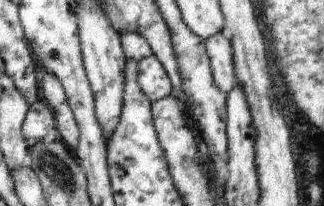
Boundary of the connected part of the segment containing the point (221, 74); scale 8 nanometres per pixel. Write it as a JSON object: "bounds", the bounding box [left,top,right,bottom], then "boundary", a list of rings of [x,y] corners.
{"bounds":[204,32,237,94],"boundary":[[[219,32],[204,40],[204,44],[210,59],[214,83],[222,92],[228,94],[237,83],[228,36]]]}

